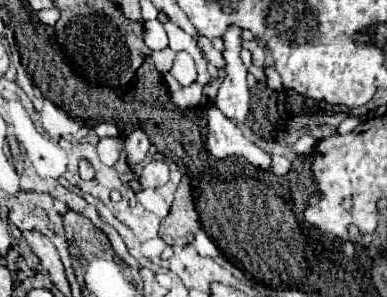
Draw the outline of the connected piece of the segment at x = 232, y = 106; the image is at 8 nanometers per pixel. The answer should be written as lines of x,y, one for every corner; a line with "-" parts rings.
229,26
223,34
223,58
225,58
225,80
219,88
215,106
229,118
235,122
243,122
245,116
249,114
249,88
247,88
247,68
243,66
239,52
241,52
241,28
239,26

